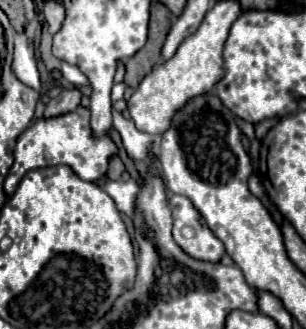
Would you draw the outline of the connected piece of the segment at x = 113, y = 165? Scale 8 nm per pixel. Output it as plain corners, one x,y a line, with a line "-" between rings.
112,155
110,161
108,161
108,173
106,173
106,177
112,179
112,181
118,181
122,173
124,173
124,165
122,165
120,157
118,155

